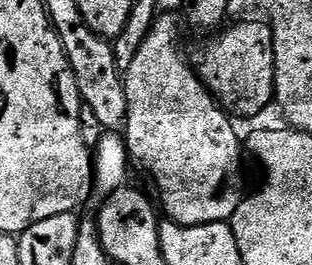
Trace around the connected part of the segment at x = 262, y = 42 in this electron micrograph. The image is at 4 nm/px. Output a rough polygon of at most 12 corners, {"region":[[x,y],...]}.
{"region":[[270,23],[227,26],[197,63],[236,117],[275,94]]}

